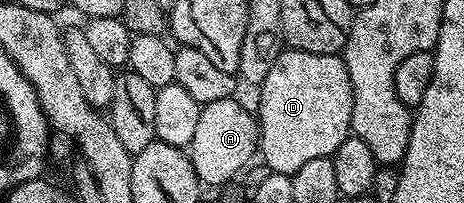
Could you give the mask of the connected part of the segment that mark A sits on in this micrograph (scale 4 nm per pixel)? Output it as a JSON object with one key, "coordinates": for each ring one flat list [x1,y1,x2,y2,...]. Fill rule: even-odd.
{"coordinates":[[234,96,200,106,195,125,195,133,190,138,188,154,196,175,204,186,223,187,256,154,259,147,259,123]]}

